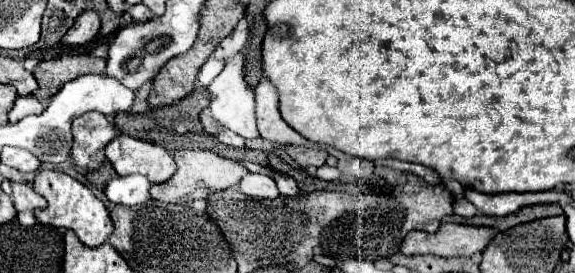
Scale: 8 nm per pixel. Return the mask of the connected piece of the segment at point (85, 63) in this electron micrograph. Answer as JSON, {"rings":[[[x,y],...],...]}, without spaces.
{"rings":[[[66,54],[56,60],[44,60],[32,70],[40,86],[34,92],[34,96],[40,100],[50,98],[62,88],[64,82],[84,74],[102,74],[104,68],[106,68],[106,60],[96,58],[92,54]]]}

